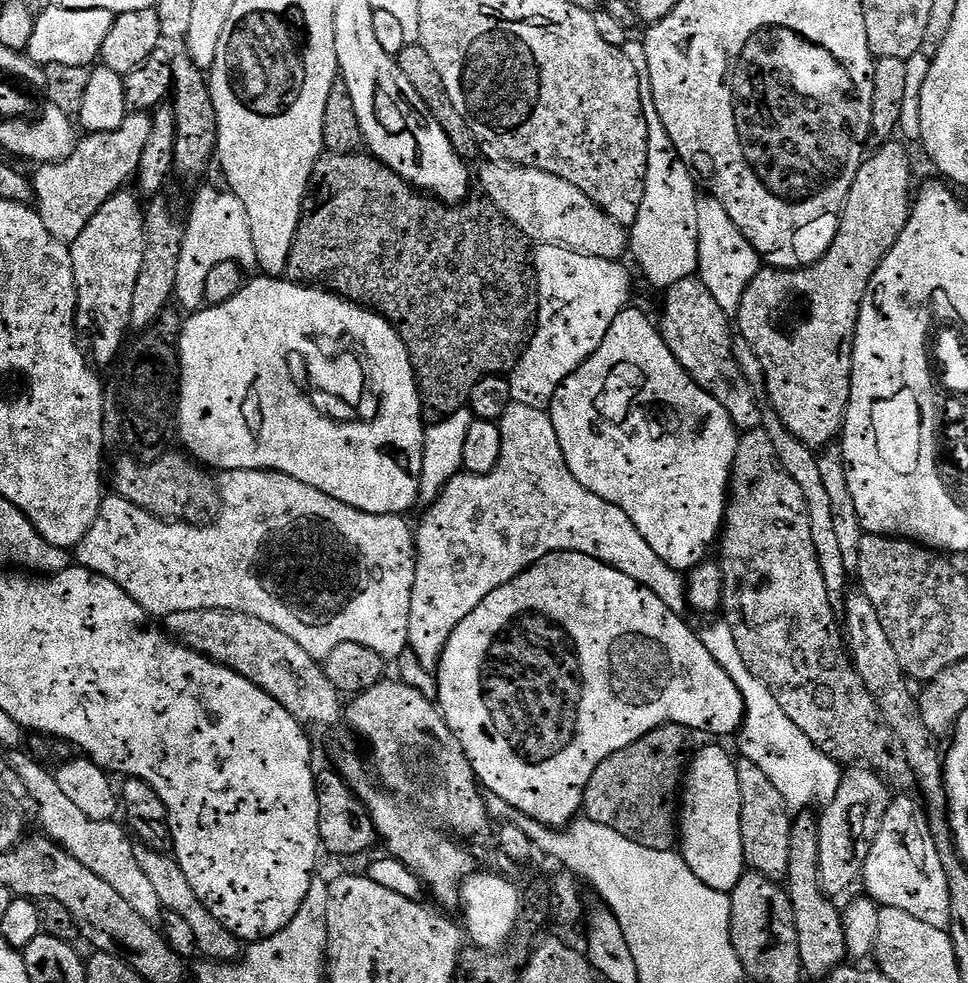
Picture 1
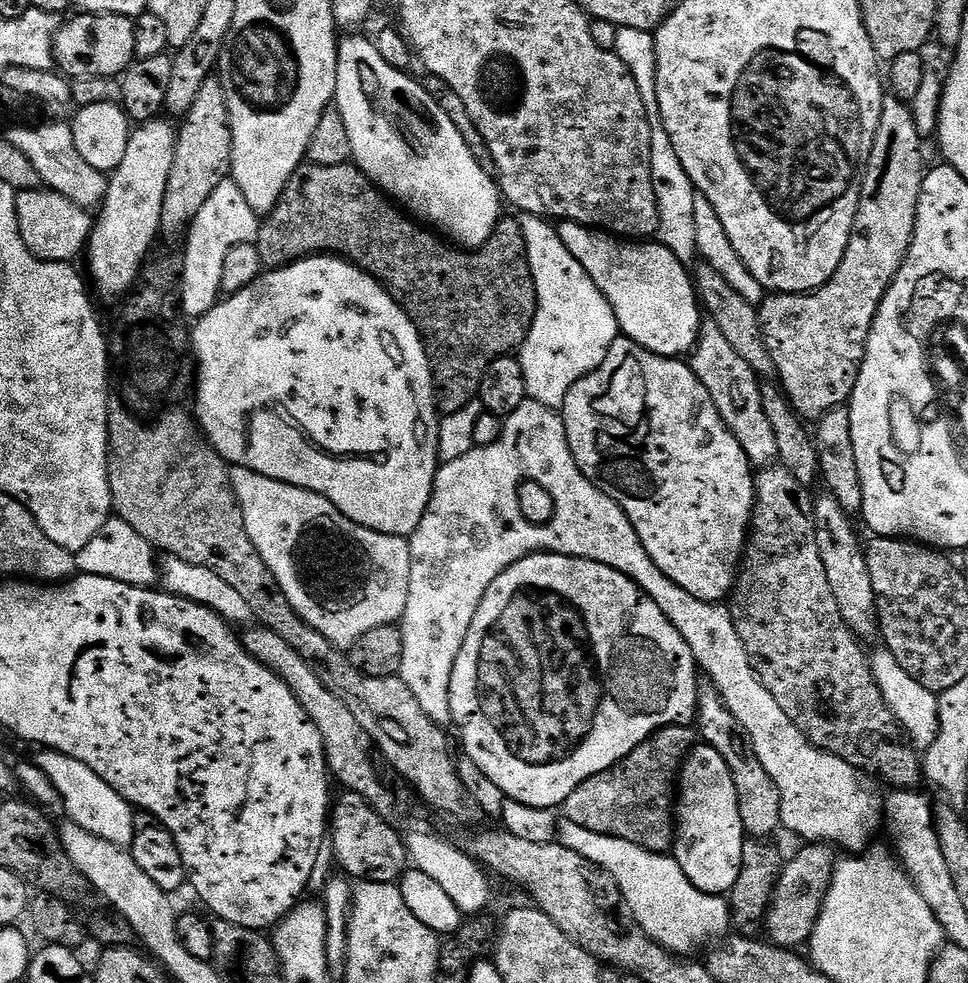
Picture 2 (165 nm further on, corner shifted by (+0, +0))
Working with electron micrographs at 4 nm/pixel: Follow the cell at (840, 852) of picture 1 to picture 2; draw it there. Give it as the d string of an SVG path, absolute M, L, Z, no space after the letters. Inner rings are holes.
M808 842L803 847L793 860L789 859L780 869L780 877L772 891L772 903L764 917L767 939L780 948L796 950L801 947L799 944L807 945L811 941L816 919L820 917L824 899L832 884L832 871L838 863L827 843Z

